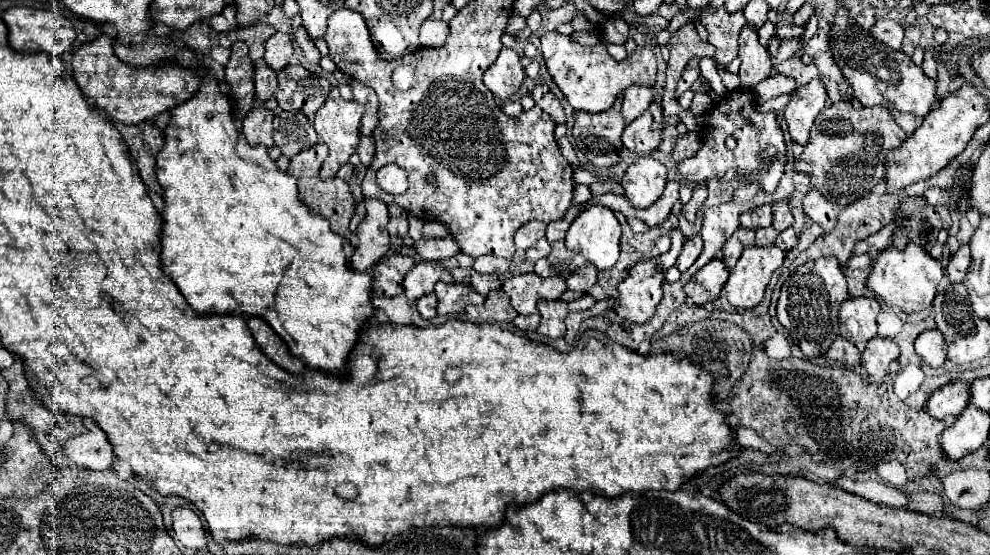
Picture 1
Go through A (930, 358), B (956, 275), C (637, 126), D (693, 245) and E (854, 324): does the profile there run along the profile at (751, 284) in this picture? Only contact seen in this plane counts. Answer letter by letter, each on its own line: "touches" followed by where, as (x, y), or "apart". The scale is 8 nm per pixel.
A: apart
B: apart
C: apart
D: apart
E: apart

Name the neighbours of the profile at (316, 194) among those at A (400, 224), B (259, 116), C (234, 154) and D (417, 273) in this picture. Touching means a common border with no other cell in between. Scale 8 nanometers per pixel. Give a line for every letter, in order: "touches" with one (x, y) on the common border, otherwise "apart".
A: apart
B: apart
C: touches (329, 225)
D: apart

